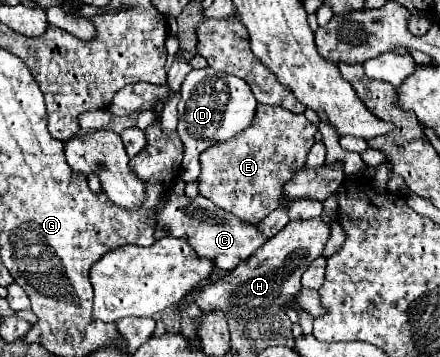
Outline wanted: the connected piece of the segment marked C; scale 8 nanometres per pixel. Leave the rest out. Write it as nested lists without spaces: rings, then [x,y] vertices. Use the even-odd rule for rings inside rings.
[[[162,195],[154,207],[156,223],[166,229],[172,237],[186,237],[186,241],[194,247],[198,257],[206,257],[216,263],[222,271],[232,271],[238,267],[238,263],[246,261],[258,247],[266,243],[266,237],[256,231],[254,225],[242,223],[240,219],[234,219],[234,215],[226,215],[226,211],[220,211],[210,203],[210,199],[198,195],[198,197],[186,197],[186,195]]]

